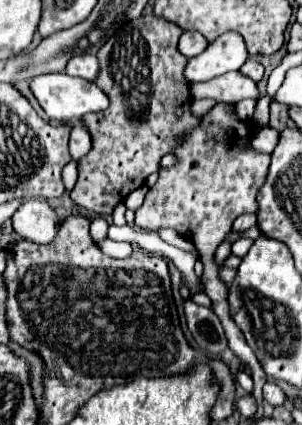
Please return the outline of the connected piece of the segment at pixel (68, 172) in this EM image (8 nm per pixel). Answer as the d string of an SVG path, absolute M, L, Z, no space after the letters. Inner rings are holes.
M68 162L62 170L62 180L64 180L64 186L66 190L72 190L74 184L76 184L76 176L78 176L78 162Z

